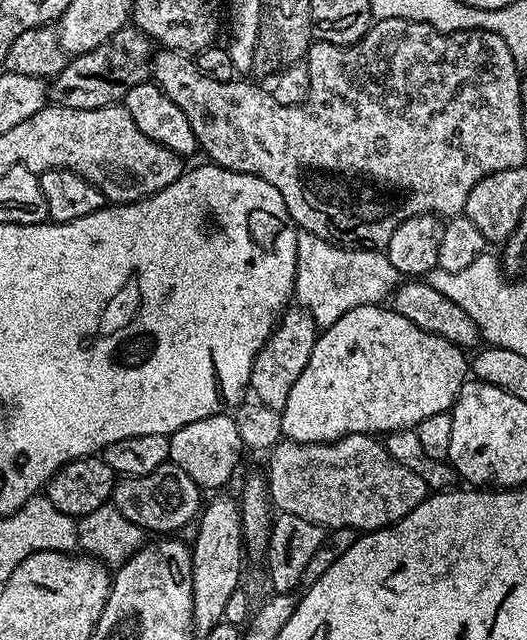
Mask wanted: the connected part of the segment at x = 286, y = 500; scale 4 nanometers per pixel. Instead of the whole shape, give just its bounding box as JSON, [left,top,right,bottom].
[267,434,427,532]

